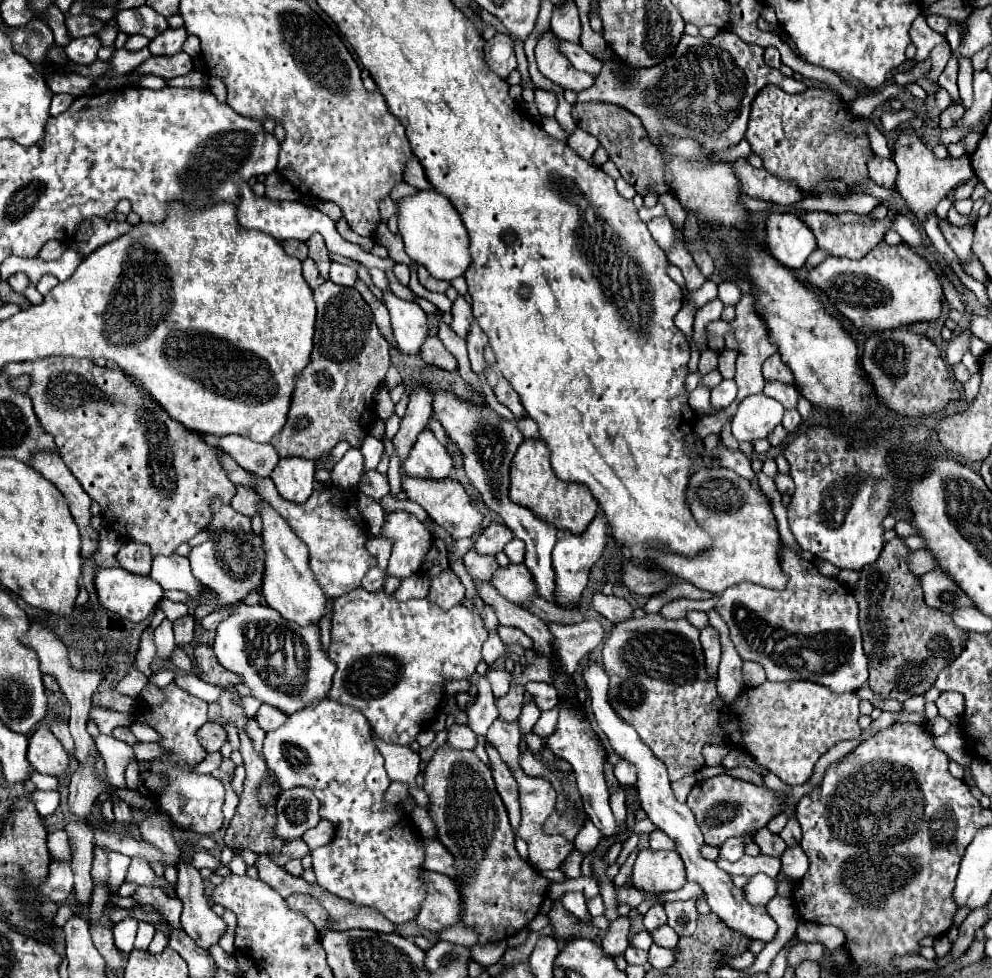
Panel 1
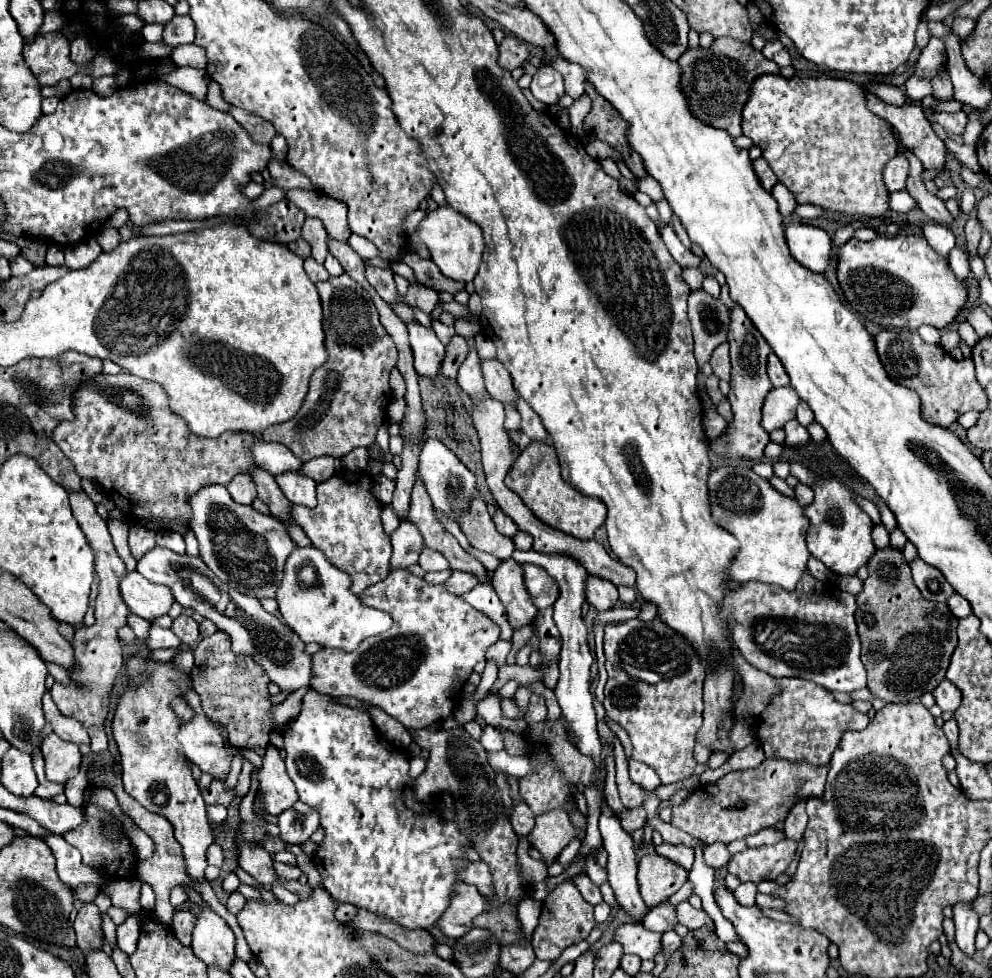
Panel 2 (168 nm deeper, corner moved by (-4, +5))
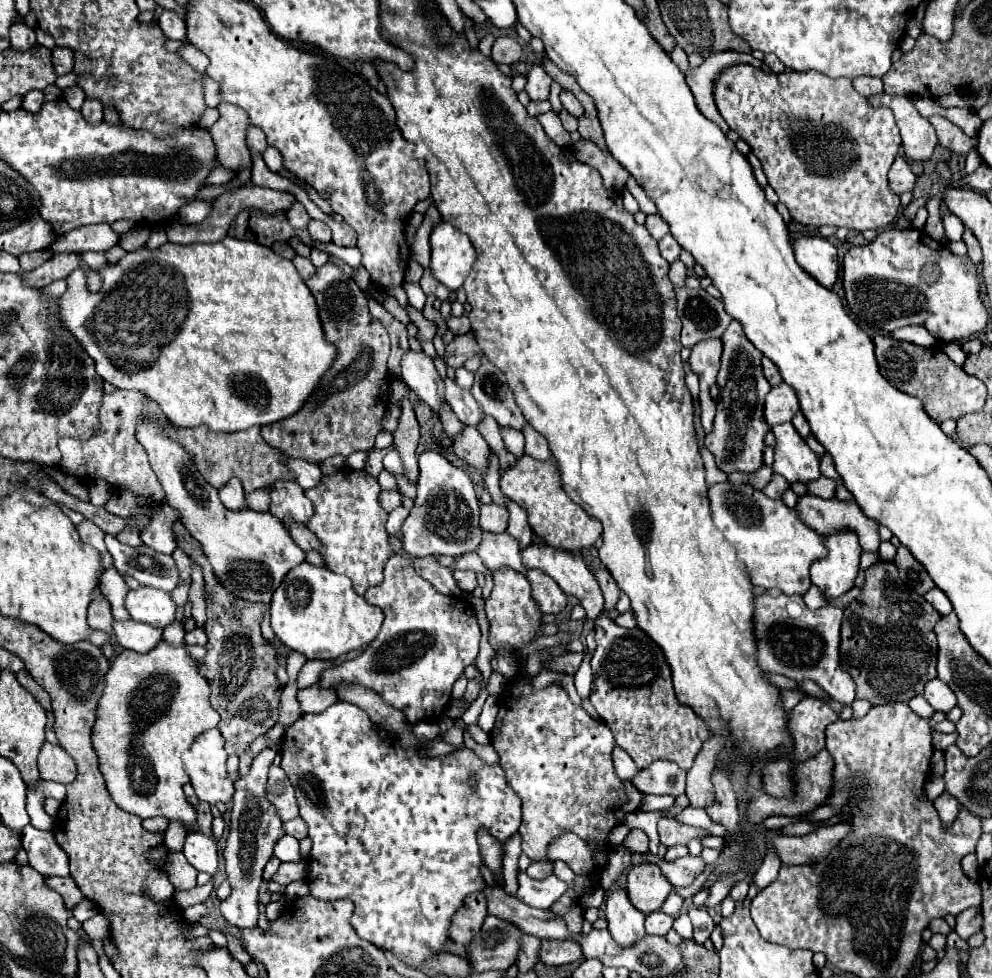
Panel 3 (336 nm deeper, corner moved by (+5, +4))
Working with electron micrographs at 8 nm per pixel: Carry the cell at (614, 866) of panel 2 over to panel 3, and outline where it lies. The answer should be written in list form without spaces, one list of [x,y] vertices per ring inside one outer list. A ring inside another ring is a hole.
[[[616,889],[606,899],[606,919],[608,931],[612,933],[614,941],[622,947],[634,945],[640,937],[646,935],[644,931],[644,913],[640,913],[628,899],[626,889]]]

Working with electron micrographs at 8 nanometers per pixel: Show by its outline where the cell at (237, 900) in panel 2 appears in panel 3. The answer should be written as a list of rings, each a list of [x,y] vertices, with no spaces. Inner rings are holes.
[[[266,747],[252,763],[248,775],[240,777],[234,787],[234,807],[232,807],[232,823],[230,833],[226,839],[224,849],[224,863],[226,863],[226,875],[232,885],[232,893],[228,899],[220,903],[220,911],[226,917],[230,925],[236,927],[254,927],[258,921],[258,885],[262,879],[262,869],[272,857],[274,843],[284,835],[282,821],[276,817],[276,811],[266,801],[266,781],[268,781],[268,767],[272,759],[276,757],[276,751]]]

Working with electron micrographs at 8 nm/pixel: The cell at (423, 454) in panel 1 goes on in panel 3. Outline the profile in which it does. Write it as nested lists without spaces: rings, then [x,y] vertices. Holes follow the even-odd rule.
[[[424,451],[418,455],[420,477],[418,477],[418,495],[414,499],[414,509],[404,521],[400,535],[404,551],[412,557],[428,555],[464,555],[476,551],[480,543],[480,525],[478,525],[478,499],[474,485],[464,469],[452,465],[436,451]]]

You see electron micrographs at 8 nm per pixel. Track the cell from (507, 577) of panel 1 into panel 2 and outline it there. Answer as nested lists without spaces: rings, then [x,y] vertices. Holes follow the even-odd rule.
[[[525,564],[523,572],[525,572],[525,586],[533,598],[533,604],[539,610],[553,606],[559,594],[557,582],[549,578],[541,566],[535,566],[535,564]]]

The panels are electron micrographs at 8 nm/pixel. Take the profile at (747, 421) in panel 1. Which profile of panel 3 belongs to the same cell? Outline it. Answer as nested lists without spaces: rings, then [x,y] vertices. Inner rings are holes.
[[[780,383],[770,389],[770,393],[766,395],[766,405],[764,405],[764,419],[770,427],[790,421],[796,411],[800,411],[800,405],[790,385]]]

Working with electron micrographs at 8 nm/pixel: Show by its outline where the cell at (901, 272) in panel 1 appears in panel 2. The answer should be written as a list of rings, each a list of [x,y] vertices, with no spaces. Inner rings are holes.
[[[897,234],[897,236],[877,236],[871,242],[861,242],[857,238],[851,238],[839,248],[839,266],[837,266],[837,278],[843,288],[845,298],[849,304],[857,310],[857,314],[865,320],[871,320],[875,324],[881,324],[885,328],[907,328],[917,330],[923,324],[929,324],[933,328],[945,328],[949,326],[961,310],[967,306],[967,284],[965,280],[959,280],[953,270],[949,268],[949,262],[943,260],[925,240],[925,236],[919,234]]]

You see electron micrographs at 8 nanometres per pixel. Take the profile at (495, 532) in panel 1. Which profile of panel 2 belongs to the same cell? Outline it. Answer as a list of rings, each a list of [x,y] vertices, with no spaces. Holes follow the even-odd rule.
[[[497,508],[497,512],[493,514],[493,522],[495,522],[495,526],[497,526],[497,530],[501,532],[501,534],[505,534],[505,536],[515,536],[515,532],[519,530],[517,528],[517,524],[509,518],[509,516],[505,516],[505,512],[501,512],[499,508]]]

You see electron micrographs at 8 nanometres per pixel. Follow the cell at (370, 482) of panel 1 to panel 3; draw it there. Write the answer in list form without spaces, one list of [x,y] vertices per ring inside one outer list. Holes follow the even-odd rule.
[[[382,491],[380,493],[380,505],[382,505],[382,509],[392,511],[400,503],[402,503],[402,495],[398,491]]]

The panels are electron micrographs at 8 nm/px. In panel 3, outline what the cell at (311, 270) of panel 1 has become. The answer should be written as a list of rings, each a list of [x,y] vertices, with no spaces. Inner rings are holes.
[[[296,257],[294,259],[294,265],[296,265],[296,269],[298,269],[298,273],[300,273],[300,277],[306,281],[308,277],[312,277],[312,273],[316,273],[316,267],[312,265],[312,261],[310,259],[306,259],[306,257]]]

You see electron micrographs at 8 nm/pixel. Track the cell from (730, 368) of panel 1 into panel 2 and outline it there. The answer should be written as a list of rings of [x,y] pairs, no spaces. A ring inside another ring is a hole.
[[[727,342],[719,344],[719,346],[713,350],[709,364],[711,364],[711,368],[713,368],[713,374],[715,374],[719,380],[729,380],[731,364],[729,364],[729,344],[727,344]]]

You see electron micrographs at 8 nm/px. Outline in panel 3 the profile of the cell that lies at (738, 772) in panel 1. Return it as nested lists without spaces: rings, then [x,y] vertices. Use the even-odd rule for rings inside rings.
[[[644,794],[640,810],[643,812],[659,811],[669,809],[675,802],[675,798],[670,795]]]

